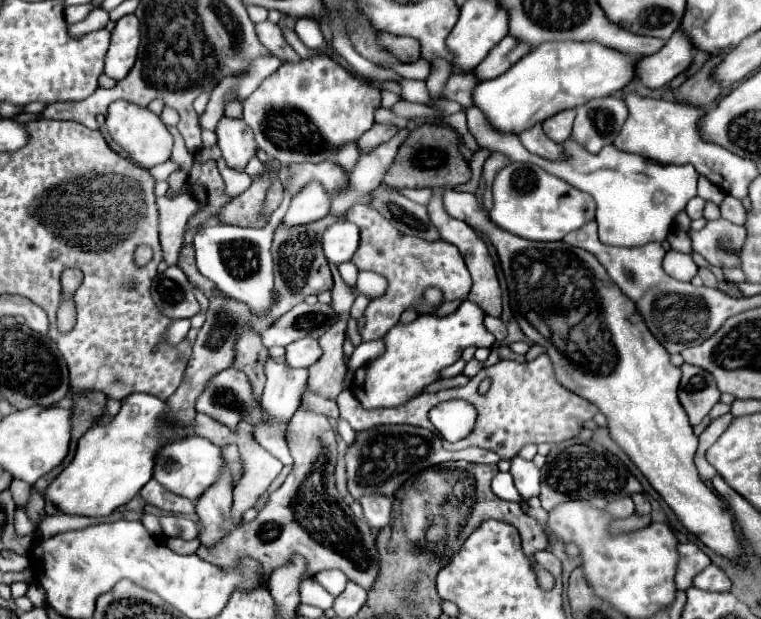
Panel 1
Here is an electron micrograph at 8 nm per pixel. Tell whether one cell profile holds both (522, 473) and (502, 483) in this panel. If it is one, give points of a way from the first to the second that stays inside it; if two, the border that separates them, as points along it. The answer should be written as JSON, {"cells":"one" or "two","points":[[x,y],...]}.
{"cells":"two","points":[[509,472],[513,477],[514,485],[516,486],[518,495],[520,495],[520,503]]}

